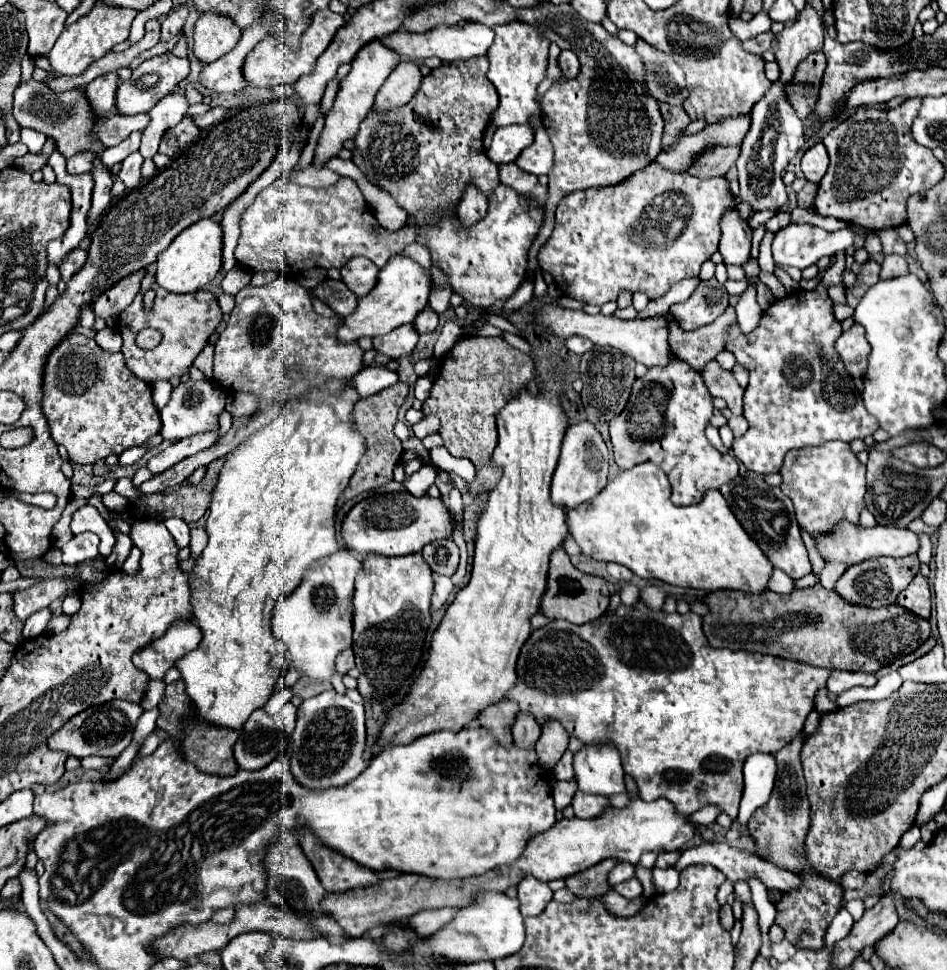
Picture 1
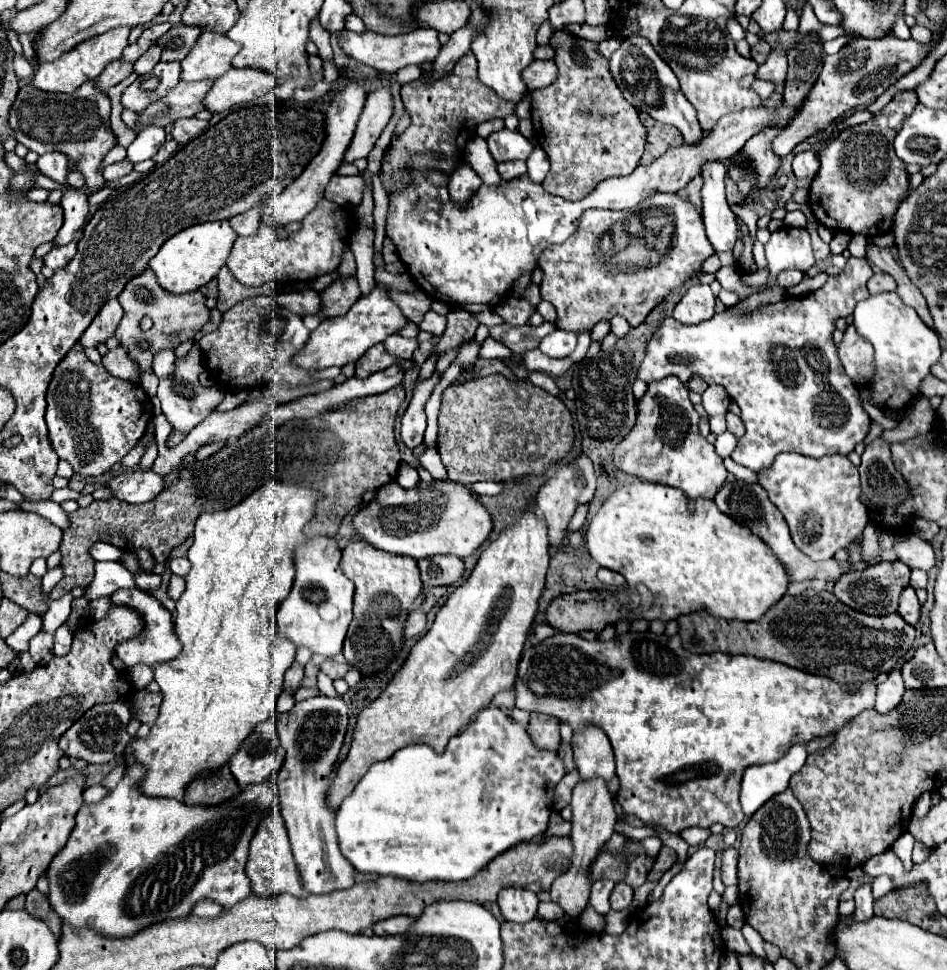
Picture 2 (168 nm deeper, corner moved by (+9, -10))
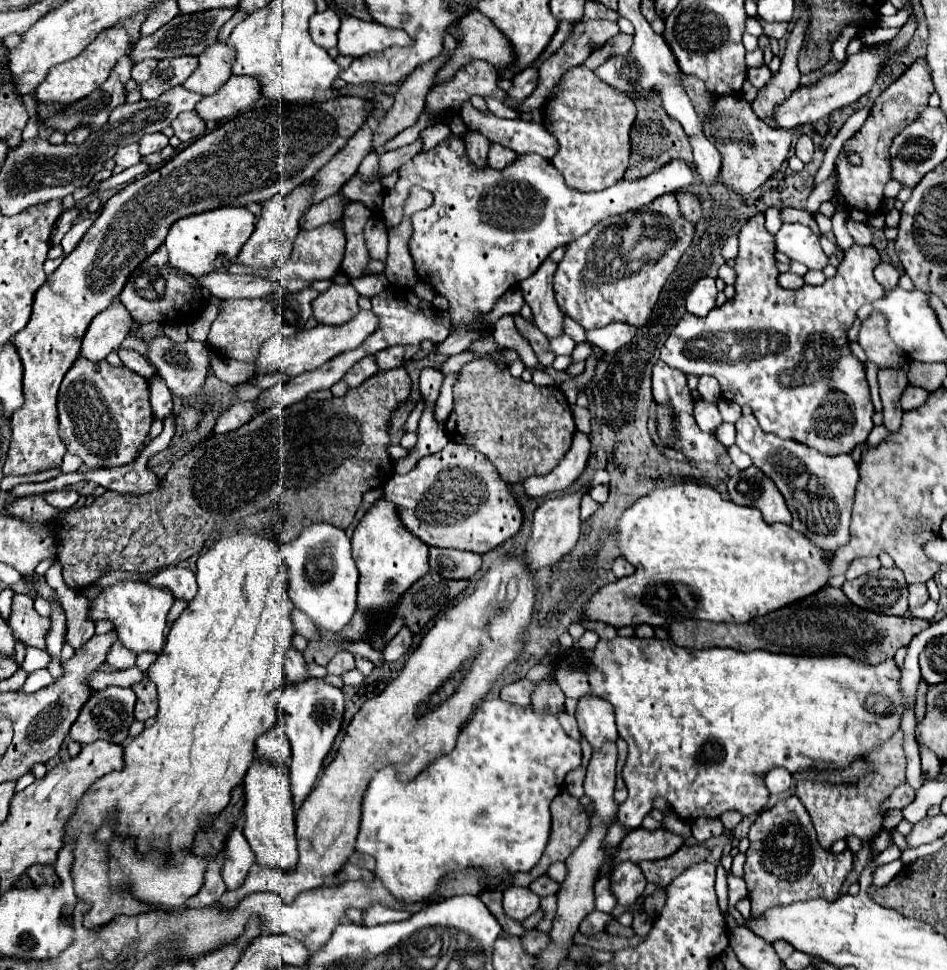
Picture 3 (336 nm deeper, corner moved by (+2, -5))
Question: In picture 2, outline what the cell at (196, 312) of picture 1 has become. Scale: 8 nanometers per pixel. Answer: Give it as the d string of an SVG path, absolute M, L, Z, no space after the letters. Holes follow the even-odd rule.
M146 269L144 273L140 273L138 277L134 277L124 287L124 291L120 293L118 301L122 303L124 317L122 317L122 321L120 321L114 337L120 341L120 347L124 347L128 351L128 357L138 365L138 375L140 377L146 371L152 369L152 361L154 361L156 353L160 353L164 349L174 351L180 343L184 343L188 339L194 339L202 331L202 327L210 321L210 311L204 305L206 297L200 291L192 291L188 295L168 295L156 283L156 277L152 275L152 269ZM144 315L148 315L154 321L152 329L146 331L146 333L138 327L138 323L140 323L140 319ZM140 341L148 341L150 349L148 351L140 351L138 349Z

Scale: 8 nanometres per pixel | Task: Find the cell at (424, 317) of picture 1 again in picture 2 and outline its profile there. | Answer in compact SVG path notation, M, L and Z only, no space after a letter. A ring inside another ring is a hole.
M392 335L392 339L384 341L384 347L390 355L402 357L402 359L412 359L414 349L418 347L418 339L406 339L402 335Z

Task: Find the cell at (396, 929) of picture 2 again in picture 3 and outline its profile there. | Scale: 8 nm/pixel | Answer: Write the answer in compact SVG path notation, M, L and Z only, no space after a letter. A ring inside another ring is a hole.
M373 902L363 910L363 926L377 926L377 924L387 924L387 922L399 922L407 920L411 914L403 910L395 910L389 906L383 906L379 902Z

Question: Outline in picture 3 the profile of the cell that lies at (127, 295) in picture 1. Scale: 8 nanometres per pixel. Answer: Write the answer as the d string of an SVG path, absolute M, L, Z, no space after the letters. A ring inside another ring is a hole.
M113 302L99 312L83 336L81 356L91 362L101 362L109 352L115 352L127 338L127 318L131 318L131 314L121 302Z

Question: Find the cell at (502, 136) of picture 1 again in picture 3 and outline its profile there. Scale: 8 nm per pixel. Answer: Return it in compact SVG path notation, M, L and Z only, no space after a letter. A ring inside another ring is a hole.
M467 100L461 104L459 114L467 128L483 132L491 142L507 146L517 154L535 152L545 158L553 158L559 150L559 142L553 138L553 134L549 134L543 124L525 122L521 118L497 118L495 114L473 108L473 104Z

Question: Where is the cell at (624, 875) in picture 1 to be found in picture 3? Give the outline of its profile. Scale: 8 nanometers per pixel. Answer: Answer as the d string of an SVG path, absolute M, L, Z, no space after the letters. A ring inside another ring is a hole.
M607 876L599 878L599 880L595 882L593 892L595 892L595 910L601 910L601 912L611 914L617 902L615 902L611 890L609 890L609 878L607 878Z

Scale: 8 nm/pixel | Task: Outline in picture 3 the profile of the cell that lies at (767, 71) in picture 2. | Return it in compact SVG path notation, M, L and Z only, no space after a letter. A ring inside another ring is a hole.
M761 66L761 68L751 68L749 70L749 74L747 74L747 80L759 90L759 88L763 88L767 82L769 82L769 78L771 78L771 72L769 72L769 68L767 66Z

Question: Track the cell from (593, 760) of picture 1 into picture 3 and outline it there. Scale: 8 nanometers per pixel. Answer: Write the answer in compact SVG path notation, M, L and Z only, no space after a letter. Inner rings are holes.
M583 696L577 700L575 718L579 722L581 734L589 740L593 748L601 746L603 742L617 740L615 728L615 712L613 706L599 698L599 696Z

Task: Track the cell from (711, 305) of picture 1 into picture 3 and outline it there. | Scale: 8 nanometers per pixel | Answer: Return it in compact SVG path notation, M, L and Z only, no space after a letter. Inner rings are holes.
M701 278L697 280L697 284L691 288L685 306L689 314L695 316L707 316L709 310L715 308L715 298L717 298L717 288L715 288L715 280L713 278Z

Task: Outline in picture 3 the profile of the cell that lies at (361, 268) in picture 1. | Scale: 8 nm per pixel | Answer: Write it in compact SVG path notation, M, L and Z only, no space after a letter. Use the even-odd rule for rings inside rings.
M331 284L329 290L321 292L313 300L313 316L319 324L341 326L347 320L355 318L355 314L359 312L357 300L359 300L359 294L351 284L347 286Z

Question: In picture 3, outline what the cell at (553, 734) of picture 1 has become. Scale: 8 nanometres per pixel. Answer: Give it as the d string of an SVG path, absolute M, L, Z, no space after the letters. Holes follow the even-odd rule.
M539 680L535 684L535 690L531 694L531 704L537 712L551 710L553 714L559 714L563 710L563 702L565 702L565 694L555 682Z

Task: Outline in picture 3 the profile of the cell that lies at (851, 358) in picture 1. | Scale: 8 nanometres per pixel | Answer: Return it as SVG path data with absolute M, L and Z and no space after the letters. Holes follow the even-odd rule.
M873 312L871 318L861 324L859 344L863 346L869 362L875 362L879 368L901 368L907 360L905 352L891 340L887 318L883 318L881 312Z

